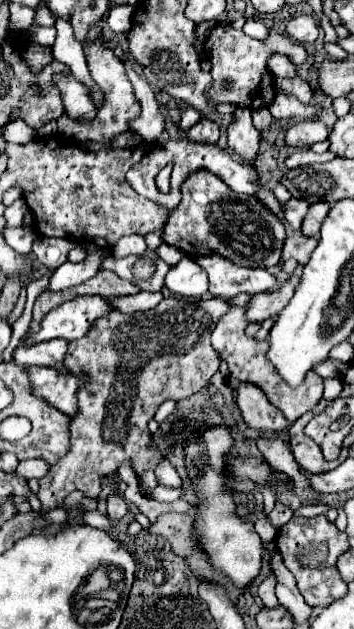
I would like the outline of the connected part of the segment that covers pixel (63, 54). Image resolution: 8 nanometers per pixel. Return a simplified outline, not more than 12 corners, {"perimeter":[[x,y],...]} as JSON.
{"perimeter":[[68,20],[56,22],[54,58],[62,60],[80,82],[90,86],[96,108],[102,92],[88,74],[82,44]]}

